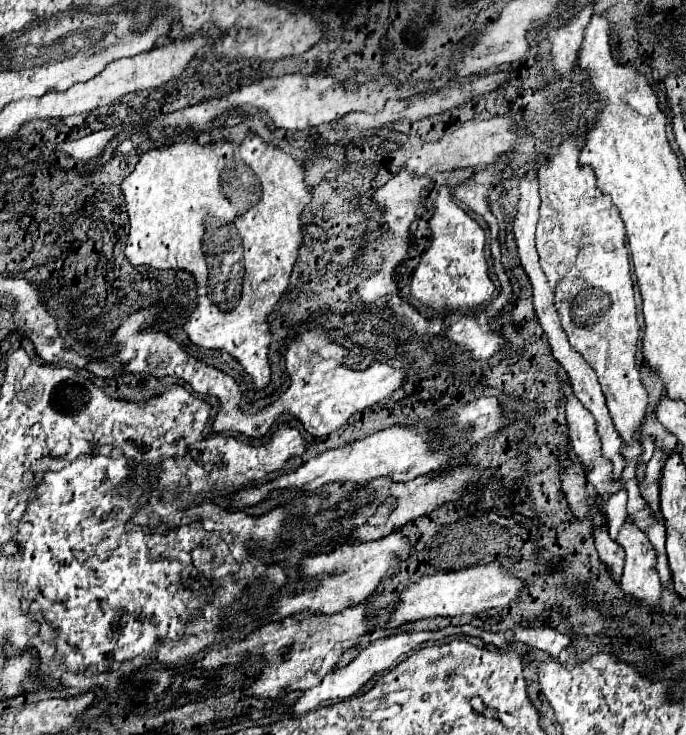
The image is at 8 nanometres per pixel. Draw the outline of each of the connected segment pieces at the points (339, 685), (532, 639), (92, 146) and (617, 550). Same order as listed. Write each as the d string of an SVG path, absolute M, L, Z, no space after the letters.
M473 624L447 626L447 628L435 630L435 632L397 632L397 634L393 634L393 636L387 636L387 638L381 638L381 640L371 642L371 644L369 644L367 648L363 648L363 650L359 652L359 656L357 656L355 660L351 660L345 668L337 668L337 670L329 672L329 674L323 678L323 682L321 682L319 686L315 686L315 688L307 690L307 692L289 708L289 712L305 714L305 712L315 710L315 708L319 708L321 704L325 704L325 700L343 700L343 698L349 698L349 696L357 694L357 692L363 688L363 684L365 684L367 680L371 680L371 678L373 678L375 674L379 674L379 672L389 670L399 658L407 656L407 654L413 652L417 646L421 646L421 644L425 644L425 642L435 642L435 640L445 638L445 636L451 636L451 634L469 634L469 636L477 636L477 638L481 638L485 644L495 644L497 648L505 646L505 640L507 640L507 642L513 640L513 638L509 638L509 632L487 632L487 630L477 628L477 626L473 626Z
M519 626L519 628L513 630L511 636L519 642L533 646L533 648L549 652L553 658L557 658L559 652L563 648L567 648L567 644L571 642L569 634L563 634L563 632L559 632L551 626L539 626L539 628L521 628Z
M109 126L109 128L103 128L99 132L89 134L85 138L61 142L61 144L57 144L57 150L67 154L67 156L71 156L73 160L91 160L91 158L101 154L101 150L107 146L107 142L113 136L119 136L125 130L127 130L125 126Z
M597 526L593 530L593 538L595 538L595 548L599 552L599 558L603 564L607 564L611 568L611 574L615 580L621 578L623 572L623 548L617 546L617 542L609 536L609 528L605 526Z

